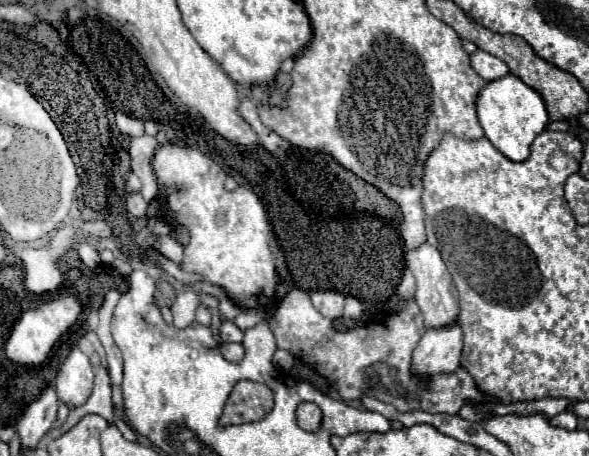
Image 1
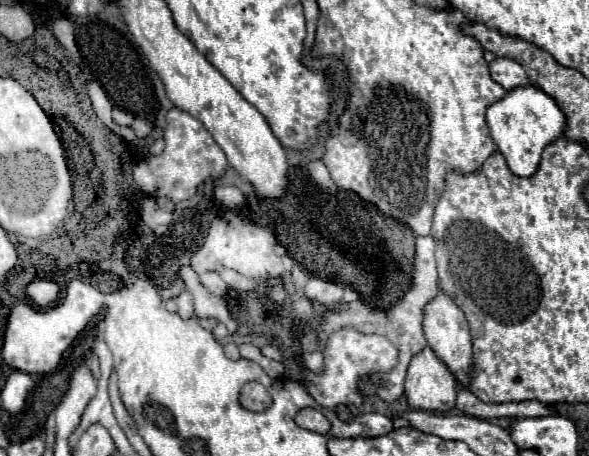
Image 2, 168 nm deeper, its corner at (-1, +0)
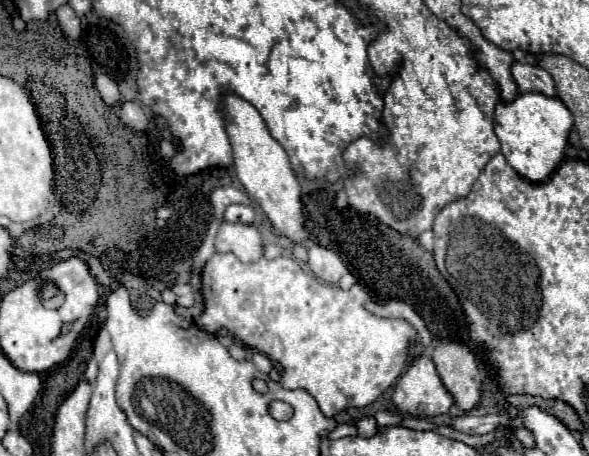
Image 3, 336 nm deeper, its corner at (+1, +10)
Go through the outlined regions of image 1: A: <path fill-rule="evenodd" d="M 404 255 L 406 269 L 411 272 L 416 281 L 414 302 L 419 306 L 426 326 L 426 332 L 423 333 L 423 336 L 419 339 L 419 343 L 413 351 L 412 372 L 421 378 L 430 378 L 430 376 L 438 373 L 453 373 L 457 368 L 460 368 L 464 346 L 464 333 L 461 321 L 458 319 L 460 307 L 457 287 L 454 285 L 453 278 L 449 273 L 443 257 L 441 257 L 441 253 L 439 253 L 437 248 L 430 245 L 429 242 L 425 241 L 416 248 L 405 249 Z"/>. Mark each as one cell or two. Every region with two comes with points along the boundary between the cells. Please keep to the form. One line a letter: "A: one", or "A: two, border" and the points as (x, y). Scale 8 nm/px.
A: two, border (458, 319), (439, 327), (426, 327)

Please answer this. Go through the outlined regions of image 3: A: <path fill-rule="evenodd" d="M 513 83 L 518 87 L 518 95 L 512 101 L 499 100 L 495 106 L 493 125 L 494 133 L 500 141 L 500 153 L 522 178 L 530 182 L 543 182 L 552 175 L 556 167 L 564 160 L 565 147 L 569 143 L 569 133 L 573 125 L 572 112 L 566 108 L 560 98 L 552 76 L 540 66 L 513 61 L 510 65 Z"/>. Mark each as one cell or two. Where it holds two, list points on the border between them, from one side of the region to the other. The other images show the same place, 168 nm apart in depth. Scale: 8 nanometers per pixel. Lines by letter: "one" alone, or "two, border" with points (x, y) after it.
A: two, border (519, 93), (521, 91), (542, 91), (548, 95), (556, 96)

